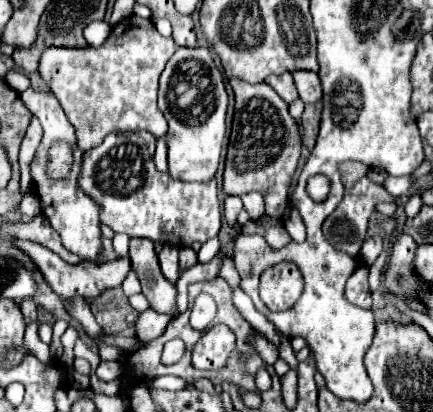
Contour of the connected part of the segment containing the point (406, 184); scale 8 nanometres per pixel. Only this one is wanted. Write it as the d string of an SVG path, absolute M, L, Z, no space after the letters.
M388 176L386 180L384 180L384 188L392 194L392 196L404 196L406 194L406 190L410 190L412 188L412 178L410 176L400 176L400 178L396 178L396 176Z

